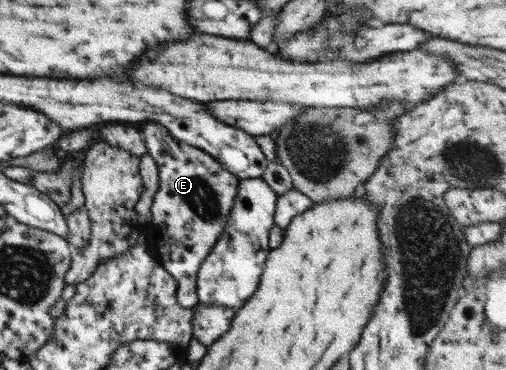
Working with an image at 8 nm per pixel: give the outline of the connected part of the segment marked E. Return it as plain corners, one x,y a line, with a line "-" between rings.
148,122
139,131
143,137
147,154
154,160
158,170
158,189
154,192
149,207
150,219
148,221
151,227
156,228
161,238
156,246
158,249
156,258
176,282
175,296
178,305
190,308
199,303
195,292
198,268
208,255
210,248
214,246
215,239
223,232
223,225
227,220
232,202
235,200
239,180
232,173
228,173
228,170
224,169
220,162
217,162
211,155
176,140
161,125

